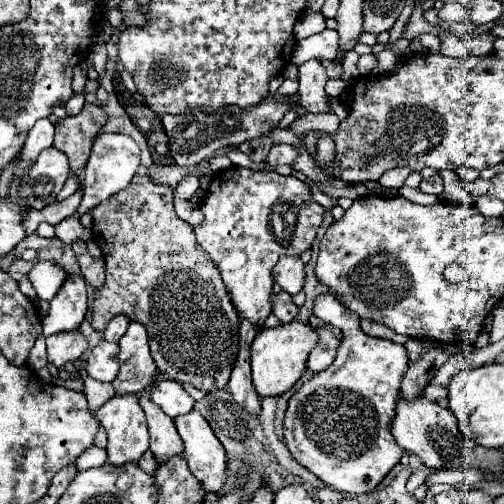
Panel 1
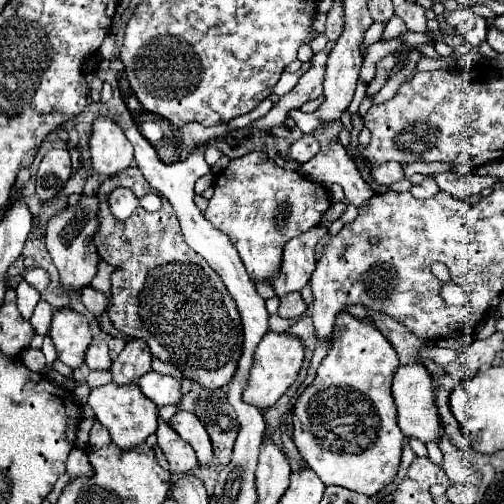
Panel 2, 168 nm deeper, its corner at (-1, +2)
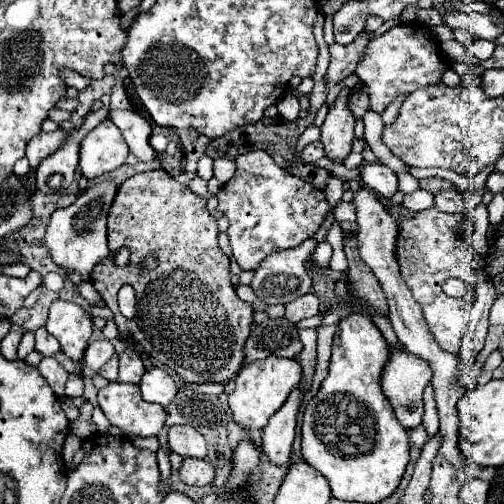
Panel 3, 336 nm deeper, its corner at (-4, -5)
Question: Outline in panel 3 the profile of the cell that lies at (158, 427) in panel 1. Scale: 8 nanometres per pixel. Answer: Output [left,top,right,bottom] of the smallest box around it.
[179,458,215,486]

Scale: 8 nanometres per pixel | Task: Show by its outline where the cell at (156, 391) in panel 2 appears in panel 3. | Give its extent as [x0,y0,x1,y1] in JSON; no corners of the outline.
[139,366,177,406]

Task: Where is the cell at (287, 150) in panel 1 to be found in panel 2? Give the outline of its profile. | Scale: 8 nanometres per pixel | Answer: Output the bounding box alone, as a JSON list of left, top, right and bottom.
[290,135,318,163]

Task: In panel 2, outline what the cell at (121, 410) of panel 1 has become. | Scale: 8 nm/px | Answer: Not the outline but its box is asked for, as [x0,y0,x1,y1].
[86,385,158,451]

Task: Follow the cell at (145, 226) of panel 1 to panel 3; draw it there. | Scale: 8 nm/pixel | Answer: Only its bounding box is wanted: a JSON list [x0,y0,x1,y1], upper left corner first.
[91,168,253,384]

